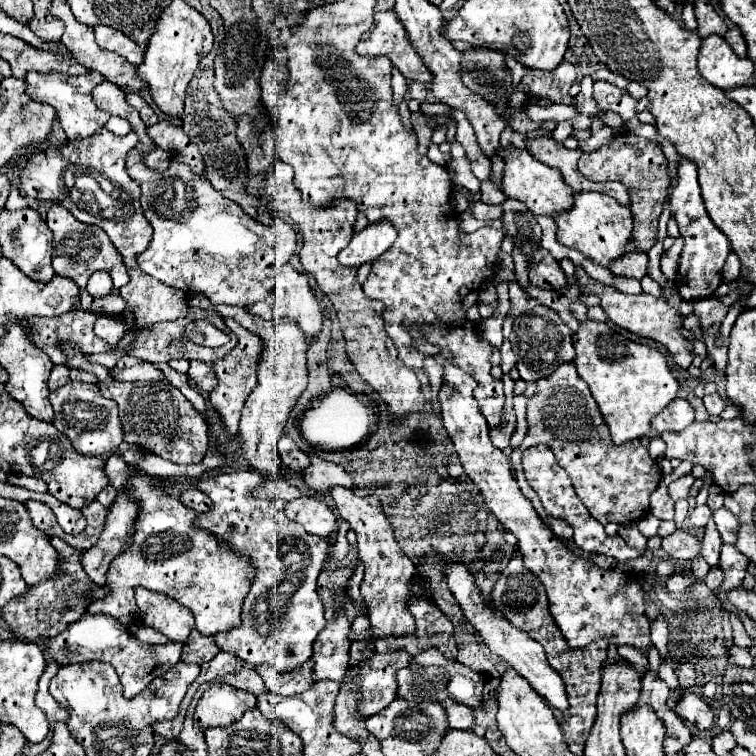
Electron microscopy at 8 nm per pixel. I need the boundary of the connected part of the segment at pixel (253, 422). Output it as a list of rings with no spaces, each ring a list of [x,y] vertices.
[[[211,306],[211,310],[213,312],[217,310],[219,316],[235,318],[243,328],[247,328],[249,332],[257,334],[263,340],[263,352],[261,352],[261,358],[257,360],[257,386],[245,402],[241,424],[239,424],[239,444],[247,458],[247,464],[265,476],[265,484],[261,488],[255,488],[253,496],[269,498],[269,500],[283,500],[283,502],[295,500],[301,496],[301,492],[285,480],[281,472],[283,464],[279,458],[277,444],[283,434],[285,420],[291,408],[295,406],[297,398],[307,388],[305,360],[307,360],[309,344],[305,342],[305,338],[301,338],[301,328],[295,322],[285,322],[285,318],[275,320],[275,322],[249,318],[249,314],[245,314],[245,308],[239,308],[239,306]]]

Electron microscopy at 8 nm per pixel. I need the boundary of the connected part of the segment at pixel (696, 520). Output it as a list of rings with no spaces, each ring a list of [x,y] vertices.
[[[707,505],[696,506],[691,510],[689,518],[691,518],[691,524],[695,528],[705,528],[707,522],[709,522],[709,518],[711,518],[711,510],[709,510],[709,506]]]

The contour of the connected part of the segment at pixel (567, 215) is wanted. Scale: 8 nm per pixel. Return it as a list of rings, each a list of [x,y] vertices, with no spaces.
[[[577,192],[571,210],[555,214],[553,220],[557,224],[559,244],[583,252],[585,256],[589,256],[605,268],[615,258],[625,254],[633,230],[633,218],[629,214],[629,208],[619,204],[615,198],[603,196],[601,192]]]

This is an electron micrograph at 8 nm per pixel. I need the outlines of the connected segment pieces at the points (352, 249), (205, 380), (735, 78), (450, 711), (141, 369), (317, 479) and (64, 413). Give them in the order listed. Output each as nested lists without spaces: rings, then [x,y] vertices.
[[[375,222],[369,224],[365,230],[357,232],[349,246],[341,250],[339,262],[349,268],[359,268],[363,264],[373,262],[383,252],[391,248],[397,238],[397,230],[393,230],[391,222]]]
[[[193,360],[189,366],[187,376],[193,380],[193,384],[203,390],[203,392],[211,392],[217,386],[217,376],[213,374],[211,366],[201,362],[201,360]]]
[[[711,34],[701,40],[699,72],[713,86],[729,90],[751,84],[753,62],[749,62],[749,58],[737,58],[723,36]]]
[[[449,698],[443,700],[441,706],[447,712],[449,728],[455,728],[455,730],[469,730],[471,728],[471,724],[473,724],[473,710],[471,708],[461,706],[459,702],[453,702]]]
[[[145,362],[141,366],[133,366],[129,370],[111,370],[111,378],[119,382],[161,382],[165,380],[165,374],[157,370],[153,364]]]
[[[311,454],[311,466],[303,472],[305,482],[311,490],[319,492],[321,496],[327,494],[333,486],[345,486],[345,488],[353,488],[351,476],[337,464],[325,462],[323,458]]]
[[[67,382],[65,386],[49,392],[49,402],[55,412],[53,426],[73,442],[77,452],[85,456],[101,456],[105,452],[115,452],[115,448],[123,442],[117,404],[103,398],[97,384]]]

